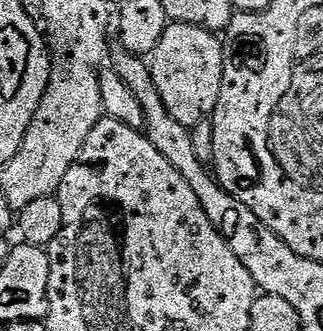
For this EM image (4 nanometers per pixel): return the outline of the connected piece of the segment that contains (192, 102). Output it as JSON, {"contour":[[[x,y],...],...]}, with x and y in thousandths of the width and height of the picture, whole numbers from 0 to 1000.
{"contour":[[[542,63],[526,69],[461,175],[464,224],[508,299],[508,323],[533,335],[545,372],[594,384],[659,344],[681,299],[687,248],[687,124],[632,82]]]}

